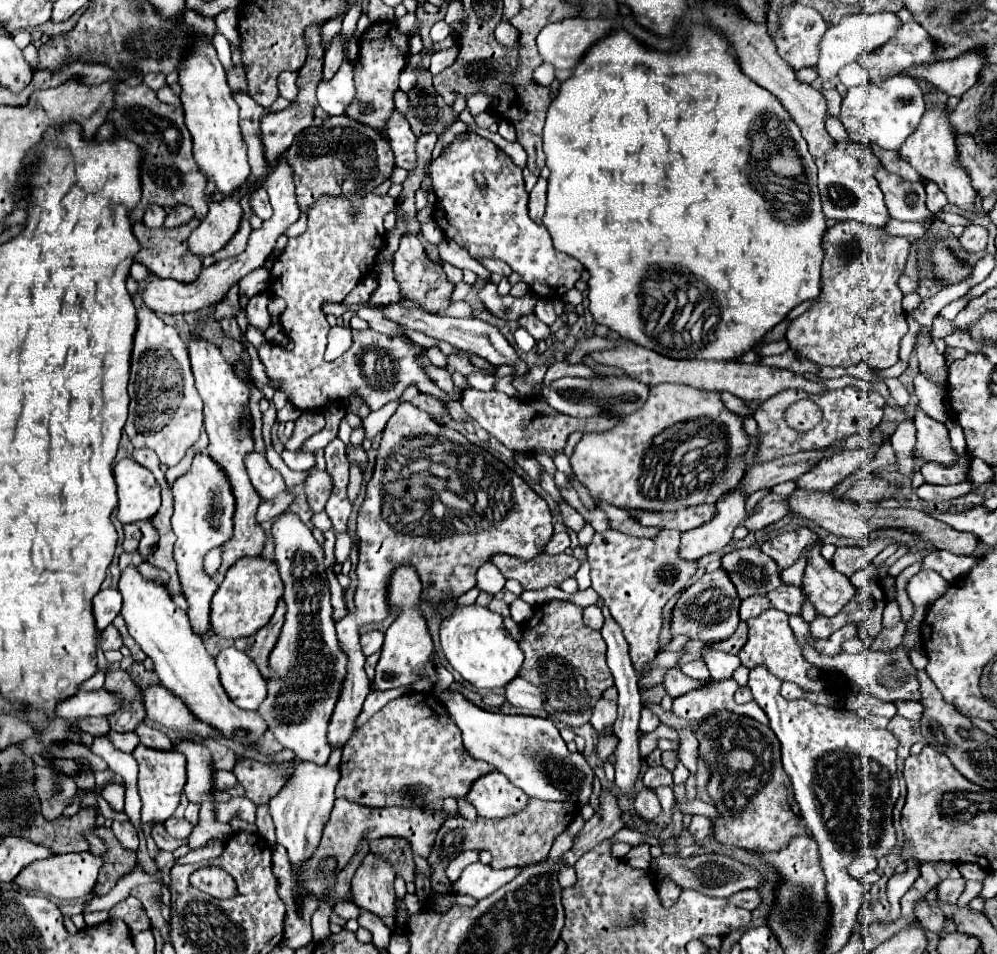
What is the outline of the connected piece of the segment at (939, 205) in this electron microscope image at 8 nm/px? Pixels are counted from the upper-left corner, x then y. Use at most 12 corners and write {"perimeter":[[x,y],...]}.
{"perimeter":[[934,183],[926,185],[926,207],[930,213],[944,209],[946,195]]}

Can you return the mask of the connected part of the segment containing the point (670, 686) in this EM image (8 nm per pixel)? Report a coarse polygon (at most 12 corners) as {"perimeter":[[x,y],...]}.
{"perimeter":[[680,669],[666,673],[666,693],[674,699],[706,685],[686,677]]}

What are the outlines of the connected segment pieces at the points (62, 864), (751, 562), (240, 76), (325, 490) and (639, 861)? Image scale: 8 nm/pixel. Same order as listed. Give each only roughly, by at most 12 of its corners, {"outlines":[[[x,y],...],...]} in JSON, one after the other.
{"outlines":[[[90,851],[34,861],[14,883],[26,893],[78,899],[102,857]],[[758,545],[724,555],[740,599],[782,585],[776,561]],[[232,67],[226,77],[232,91],[246,91],[242,67]],[[310,471],[304,483],[316,513],[326,509],[334,485],[330,473]],[[643,841],[631,848],[625,861],[647,869],[652,859],[650,845]]]}

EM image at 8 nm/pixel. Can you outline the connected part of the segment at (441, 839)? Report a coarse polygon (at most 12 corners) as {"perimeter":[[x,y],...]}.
{"perimeter":[[530,799],[508,819],[448,819],[426,857],[438,893],[442,867],[486,849],[494,869],[544,861],[576,817],[564,801]]}

